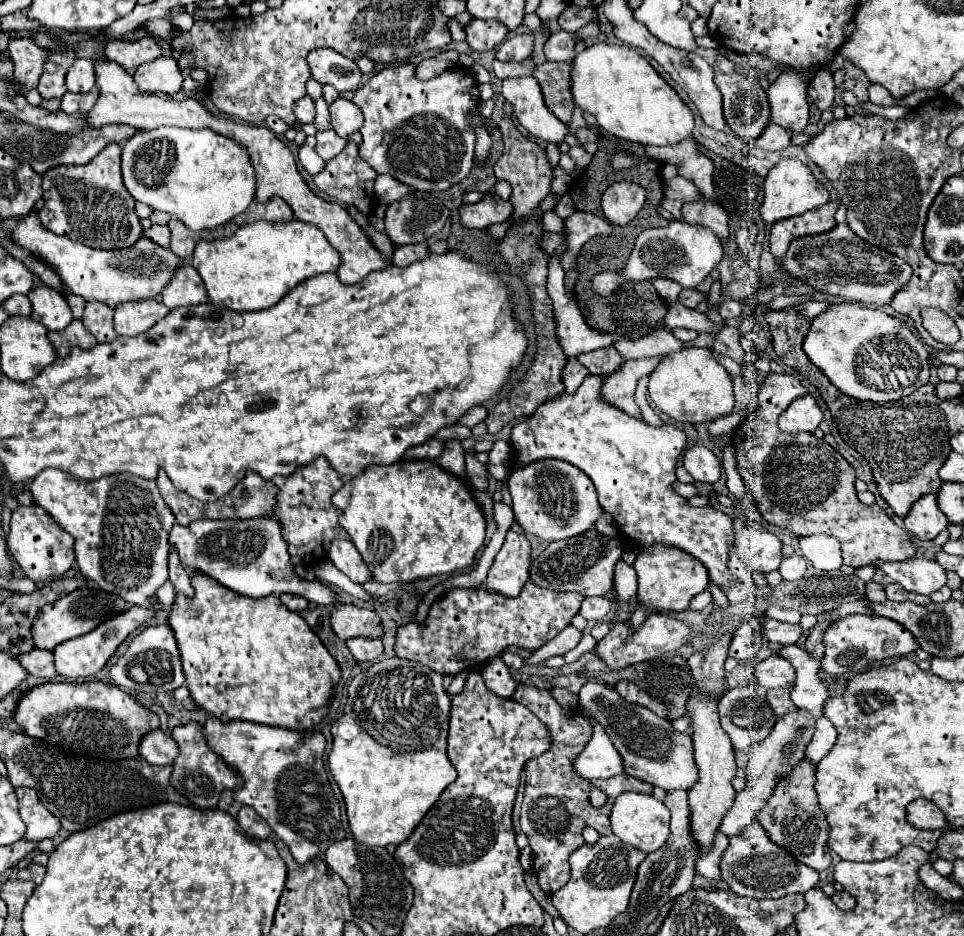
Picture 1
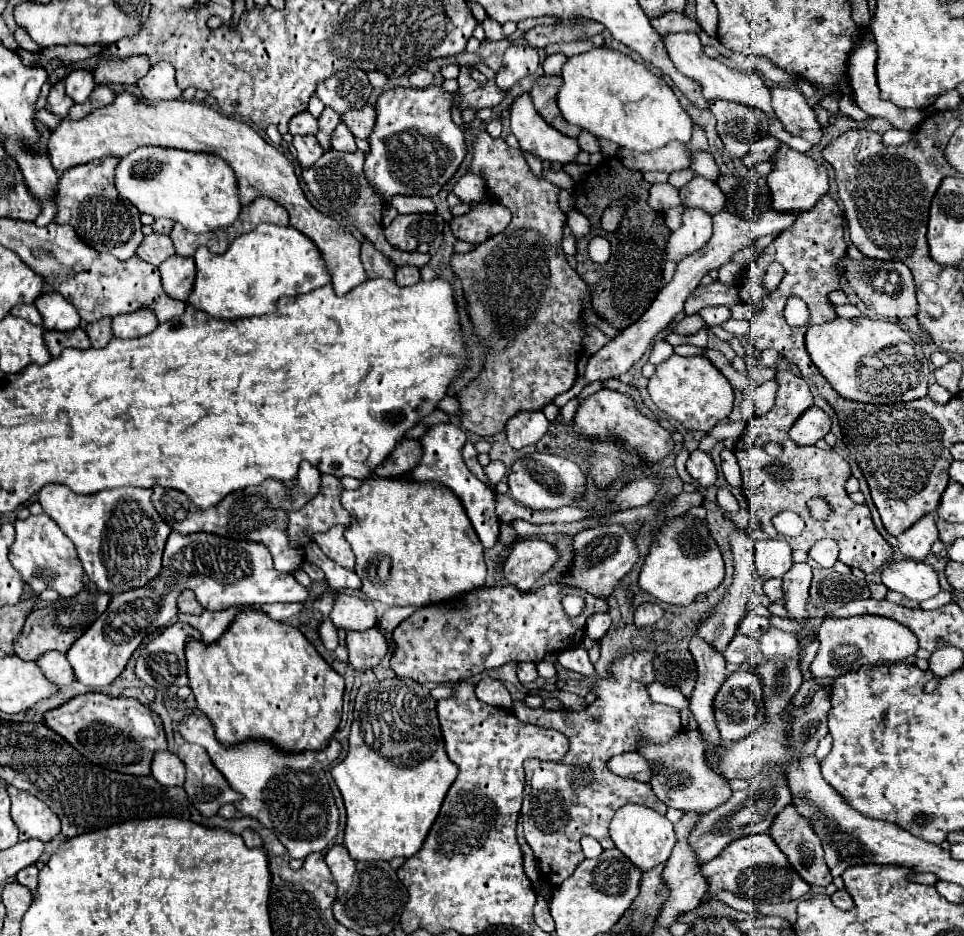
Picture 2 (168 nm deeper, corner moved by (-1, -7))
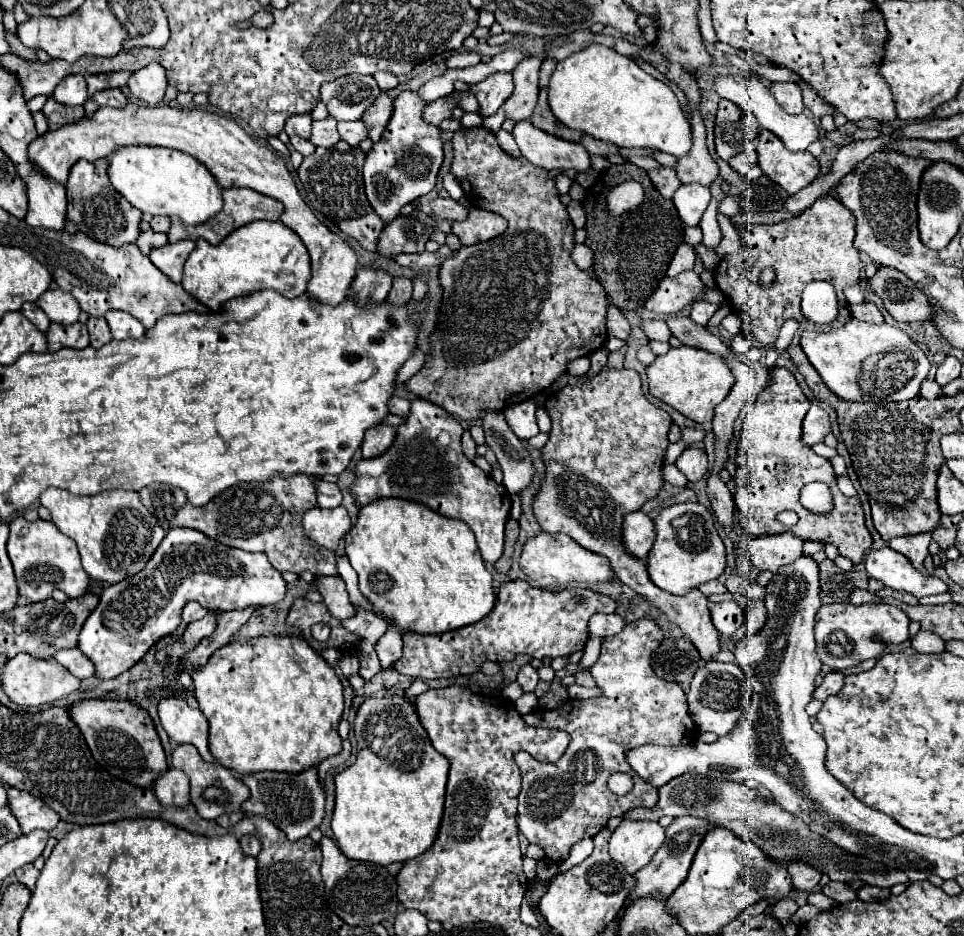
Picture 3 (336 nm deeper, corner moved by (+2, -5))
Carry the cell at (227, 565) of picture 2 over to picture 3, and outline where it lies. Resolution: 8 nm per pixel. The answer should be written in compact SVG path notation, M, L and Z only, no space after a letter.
M173 527L167 531L165 539L161 541L159 549L153 553L151 561L133 577L119 581L117 585L107 587L101 593L101 601L97 609L85 621L79 633L79 649L85 657L91 659L95 665L95 677L99 679L113 679L133 667L147 649L157 643L161 637L171 635L177 625L181 623L181 609L187 601L199 601L203 607L217 607L219 611L243 609L243 607L265 607L279 603L287 593L287 583L279 571L267 561L265 553L247 553L241 549L233 549L205 537L201 531L195 529L181 529Z

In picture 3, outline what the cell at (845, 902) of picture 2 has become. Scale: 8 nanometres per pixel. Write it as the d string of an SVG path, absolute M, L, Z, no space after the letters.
M829 881L825 887L821 887L821 891L827 897L831 897L835 903L847 903L857 897L857 893L847 883L841 883L841 881Z

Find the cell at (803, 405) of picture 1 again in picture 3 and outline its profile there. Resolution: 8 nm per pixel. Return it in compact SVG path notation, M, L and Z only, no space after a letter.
M811 405L805 419L803 419L803 435L801 441L805 445L815 445L819 441L825 439L825 435L831 433L831 423L829 423L829 415L825 413L825 409L821 409L819 405Z

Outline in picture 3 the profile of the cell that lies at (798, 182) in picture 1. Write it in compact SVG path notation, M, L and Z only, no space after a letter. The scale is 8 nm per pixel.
M767 129L759 131L757 153L763 175L781 185L789 195L811 185L821 173L819 161L809 151L789 151L773 133L767 133Z

